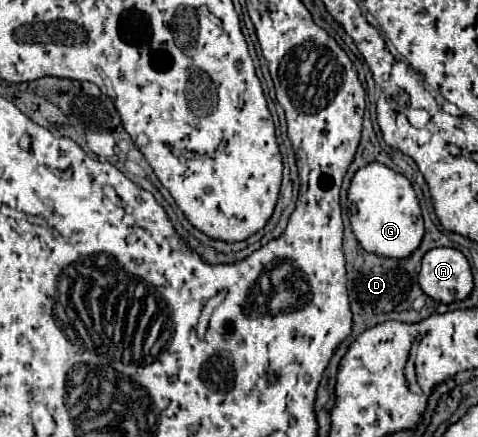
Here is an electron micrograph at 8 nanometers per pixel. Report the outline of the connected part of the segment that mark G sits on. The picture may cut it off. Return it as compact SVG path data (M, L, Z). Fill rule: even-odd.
M381 162L359 168L349 186L351 228L367 252L387 258L407 258L421 244L423 216L411 182Z

